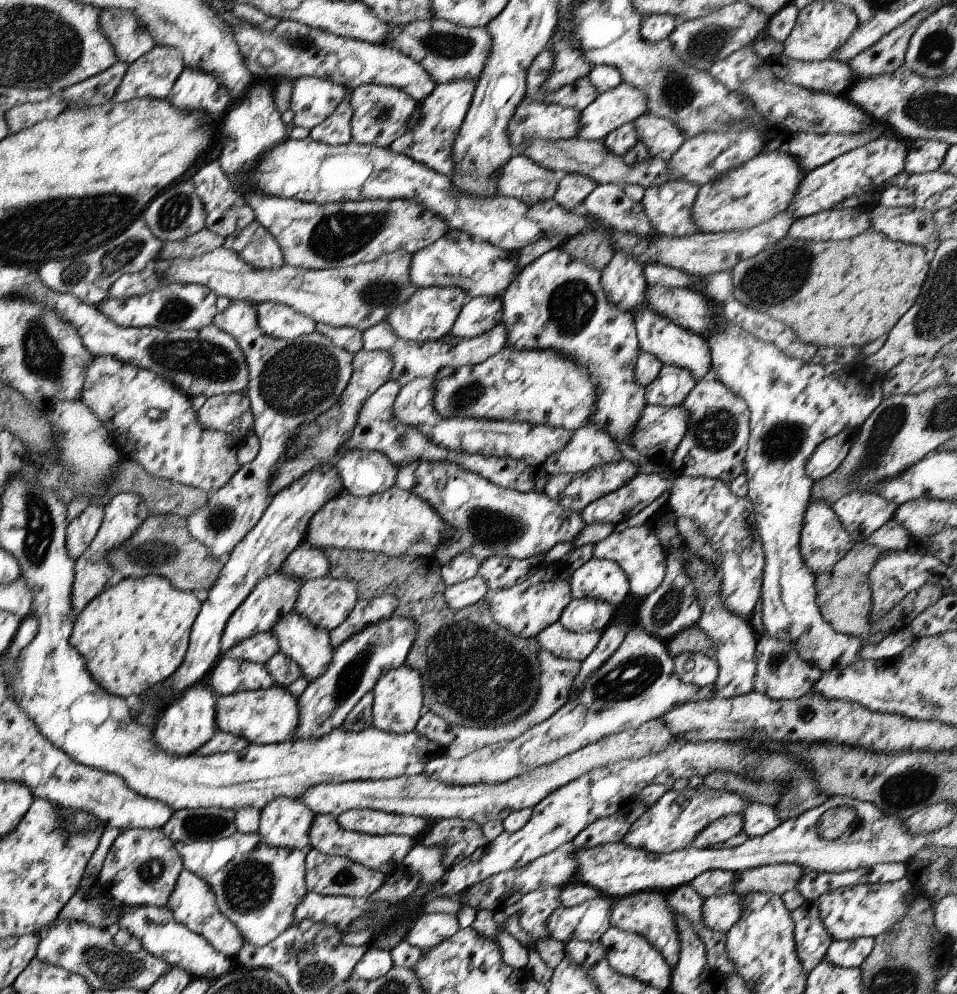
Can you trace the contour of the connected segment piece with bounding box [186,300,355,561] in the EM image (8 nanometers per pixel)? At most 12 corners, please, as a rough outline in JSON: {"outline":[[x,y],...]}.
{"outline":[[254,302],[213,321],[250,378],[258,456],[186,518],[228,558],[273,500],[296,428],[338,402],[355,356],[264,336]]}

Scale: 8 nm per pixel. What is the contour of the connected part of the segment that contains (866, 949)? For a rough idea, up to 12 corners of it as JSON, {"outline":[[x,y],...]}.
{"outline":[[871,937],[833,941],[823,960],[859,968],[874,949]]}

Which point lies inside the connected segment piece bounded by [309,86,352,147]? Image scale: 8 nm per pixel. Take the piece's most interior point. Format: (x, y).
(336, 130)

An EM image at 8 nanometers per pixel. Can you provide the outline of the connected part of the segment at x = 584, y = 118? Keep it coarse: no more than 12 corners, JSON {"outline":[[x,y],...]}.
{"outline":[[622,82],[580,114],[578,140],[604,140],[648,112]]}

